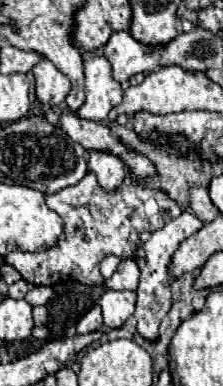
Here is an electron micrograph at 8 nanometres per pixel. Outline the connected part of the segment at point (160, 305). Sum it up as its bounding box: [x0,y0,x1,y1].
[135,213,203,341]

